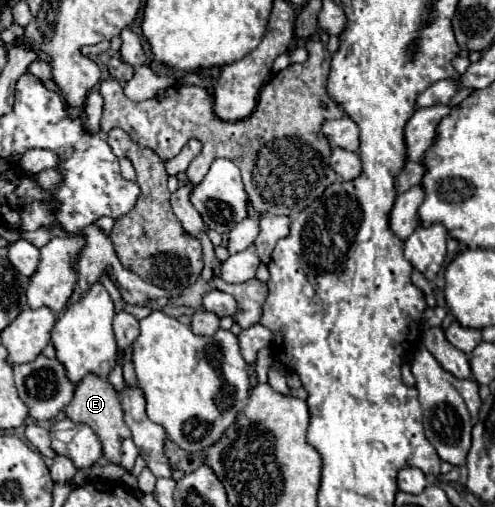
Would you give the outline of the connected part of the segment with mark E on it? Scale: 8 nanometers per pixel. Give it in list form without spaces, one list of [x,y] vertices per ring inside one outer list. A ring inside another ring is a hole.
[[[84,377],[84,381],[74,391],[70,405],[66,407],[66,417],[76,423],[88,425],[102,443],[102,457],[108,463],[120,465],[120,447],[122,447],[122,441],[130,437],[130,433],[128,433],[128,425],[124,423],[124,411],[120,405],[120,397],[108,381],[100,377]]]

